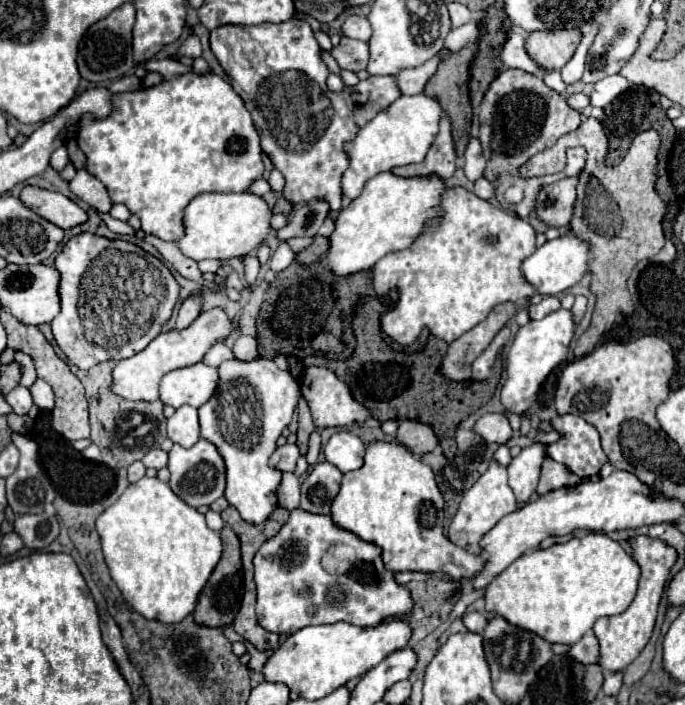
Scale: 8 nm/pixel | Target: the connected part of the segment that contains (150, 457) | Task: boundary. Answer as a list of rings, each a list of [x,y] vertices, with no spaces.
[[[152,448],[152,450],[142,458],[142,462],[144,462],[146,468],[156,468],[156,470],[160,470],[160,468],[166,466],[168,454],[166,454],[162,448]]]

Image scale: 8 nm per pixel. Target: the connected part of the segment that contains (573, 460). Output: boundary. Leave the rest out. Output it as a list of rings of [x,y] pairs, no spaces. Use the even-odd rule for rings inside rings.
[[[566,414],[566,416],[556,416],[552,420],[554,424],[554,430],[560,430],[564,434],[564,438],[560,442],[554,442],[548,446],[548,456],[554,458],[556,462],[562,462],[566,464],[574,474],[578,474],[580,478],[584,476],[592,476],[592,474],[598,474],[600,468],[608,462],[602,446],[600,446],[600,434],[598,430],[586,422],[584,418],[580,416],[572,416],[572,414]]]

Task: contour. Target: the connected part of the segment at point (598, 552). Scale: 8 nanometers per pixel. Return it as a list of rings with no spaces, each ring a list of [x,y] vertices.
[[[586,532],[572,538],[566,544],[554,544],[550,548],[532,550],[514,560],[502,574],[498,574],[484,590],[486,610],[508,620],[512,626],[524,628],[546,642],[576,644],[598,618],[624,612],[636,596],[640,568],[632,556],[614,540],[602,532]]]

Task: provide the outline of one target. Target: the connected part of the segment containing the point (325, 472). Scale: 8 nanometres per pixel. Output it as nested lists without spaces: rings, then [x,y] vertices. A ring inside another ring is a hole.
[[[328,462],[316,464],[310,476],[302,482],[300,508],[312,514],[330,514],[330,504],[340,490],[340,482],[342,472],[336,466]]]

